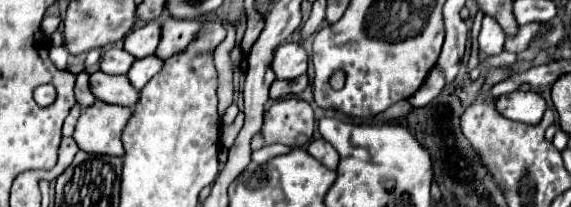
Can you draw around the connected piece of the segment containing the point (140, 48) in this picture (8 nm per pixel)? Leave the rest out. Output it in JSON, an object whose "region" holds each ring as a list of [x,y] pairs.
{"region":[[[151,21],[145,23],[137,29],[133,29],[127,37],[125,37],[125,51],[131,53],[135,59],[153,55],[157,49],[157,41],[161,39],[161,29],[159,29],[159,21]]]}

